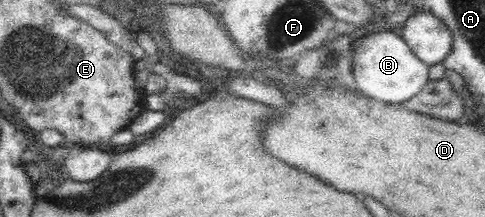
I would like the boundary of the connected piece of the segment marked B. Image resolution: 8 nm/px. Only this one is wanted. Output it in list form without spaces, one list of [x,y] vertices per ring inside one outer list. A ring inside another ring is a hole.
[[[372,30],[362,34],[359,41],[350,42],[352,60],[350,67],[358,85],[366,97],[390,105],[401,105],[412,99],[429,82],[426,65],[406,43],[403,37],[389,30]]]

